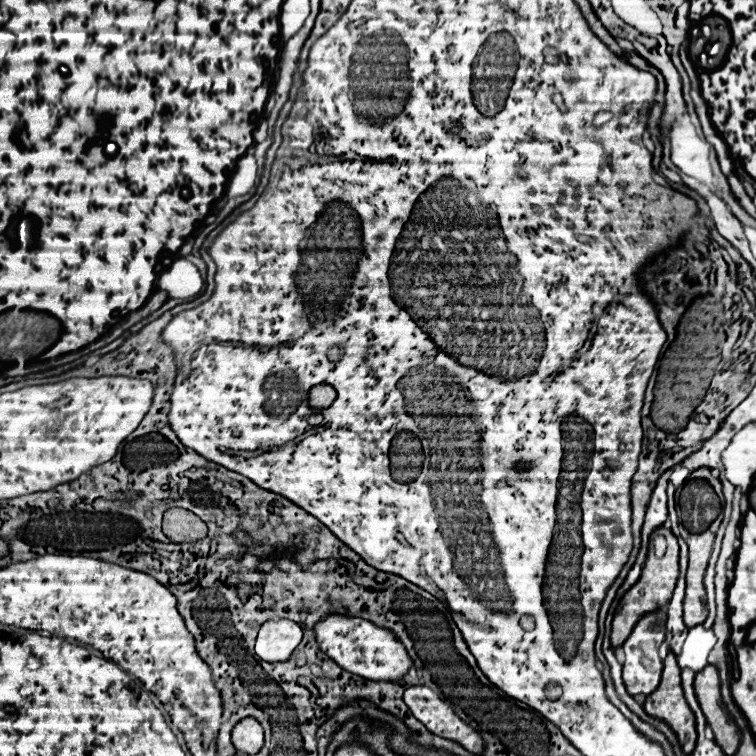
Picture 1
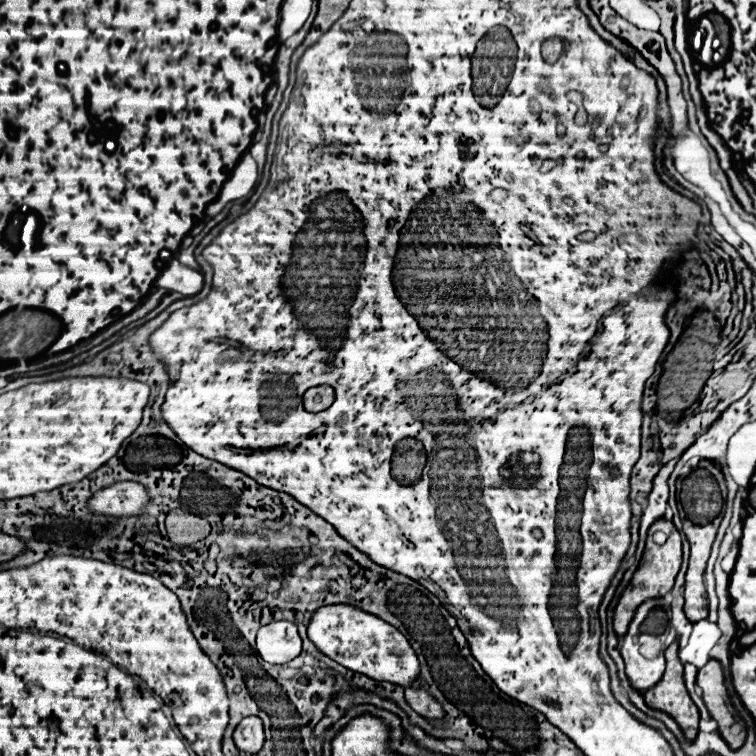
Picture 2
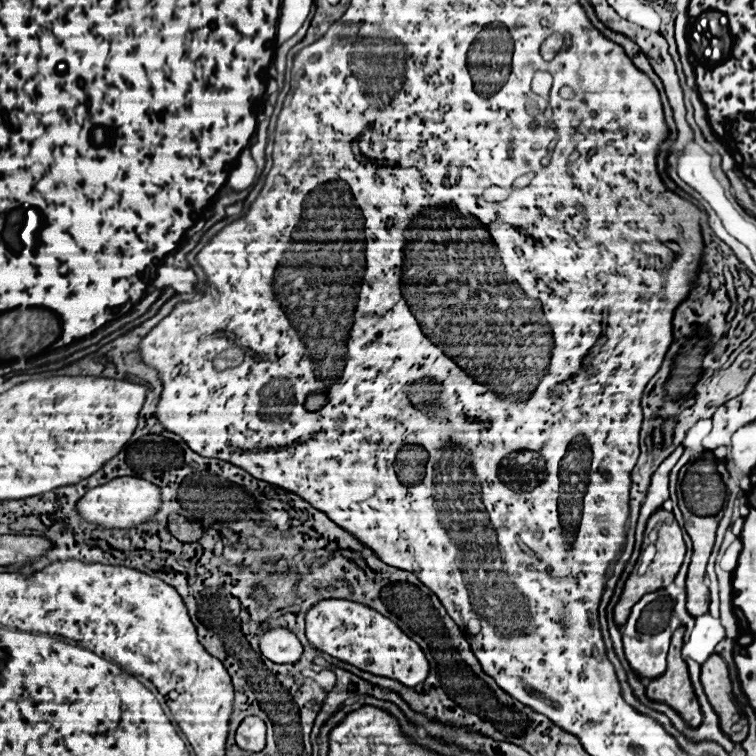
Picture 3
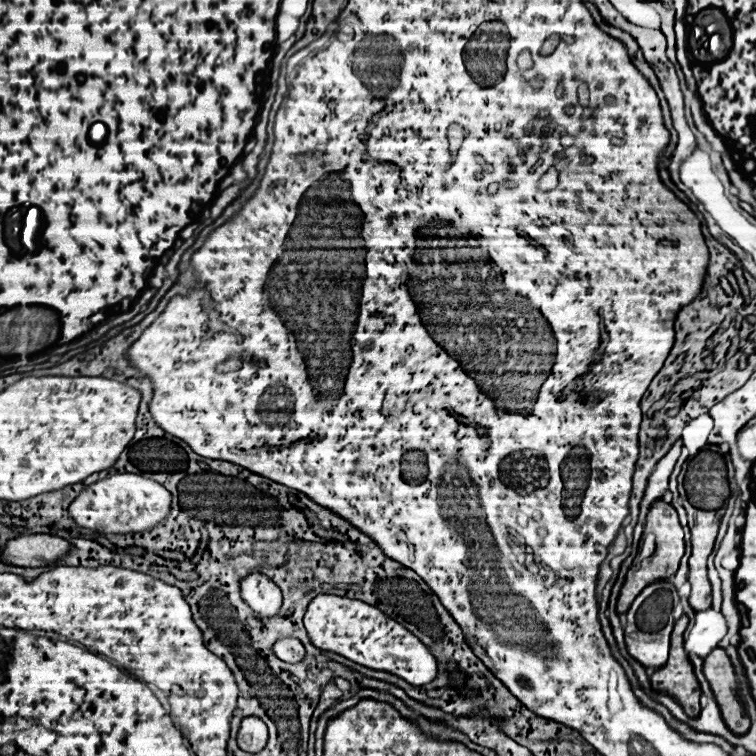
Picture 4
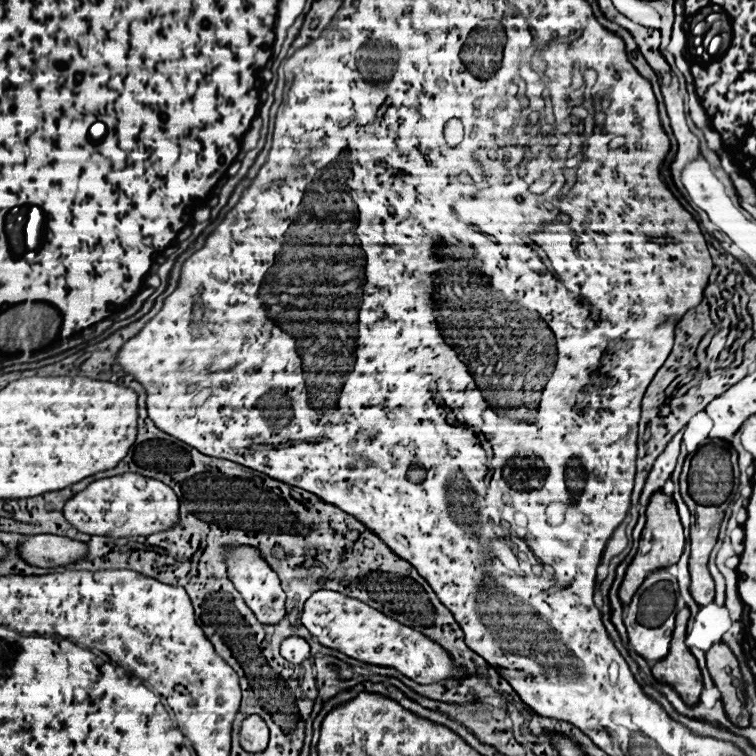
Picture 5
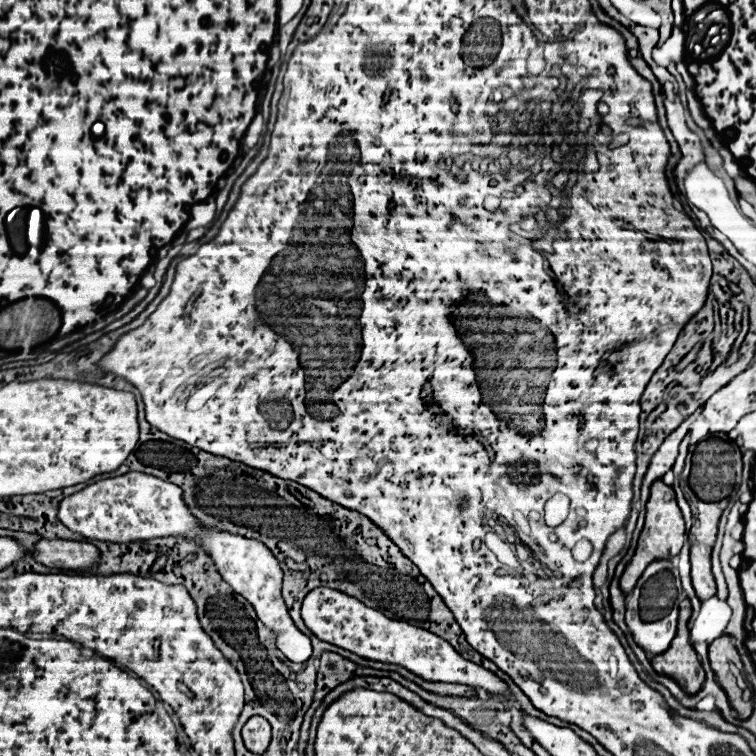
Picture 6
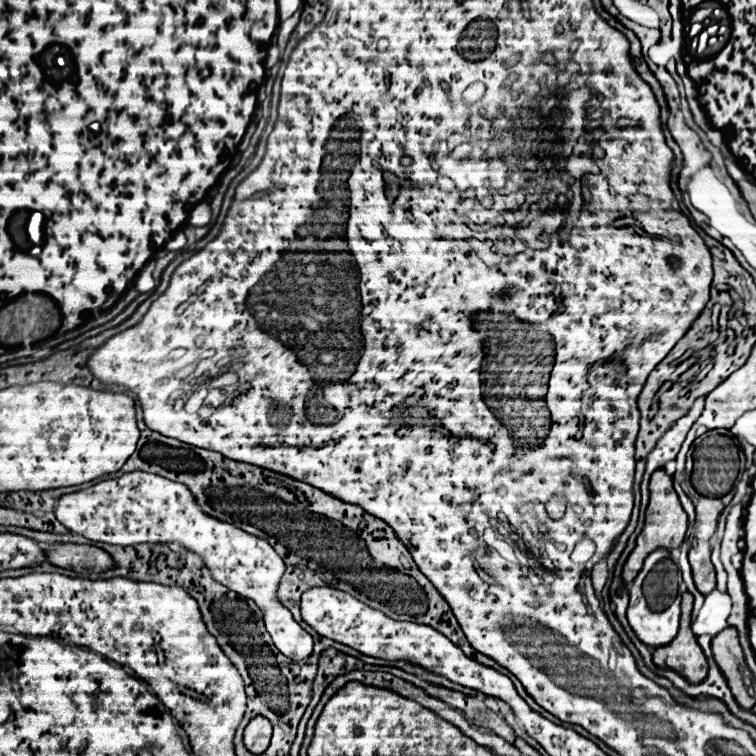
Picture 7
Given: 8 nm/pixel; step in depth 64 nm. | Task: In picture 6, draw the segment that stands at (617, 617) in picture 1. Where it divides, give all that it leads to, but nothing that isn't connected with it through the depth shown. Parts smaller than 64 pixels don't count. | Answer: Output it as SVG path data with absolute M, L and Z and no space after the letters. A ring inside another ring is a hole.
M654 480L650 486L650 500L646 504L646 524L644 530L638 538L638 548L636 554L632 556L630 564L626 566L622 578L620 578L620 588L624 590L624 594L628 594L634 586L636 580L640 578L640 572L644 572L644 568L656 560L656 556L676 556L684 544L684 534L686 534L686 524L684 524L684 516L676 504L676 494L670 486L666 486L662 480Z

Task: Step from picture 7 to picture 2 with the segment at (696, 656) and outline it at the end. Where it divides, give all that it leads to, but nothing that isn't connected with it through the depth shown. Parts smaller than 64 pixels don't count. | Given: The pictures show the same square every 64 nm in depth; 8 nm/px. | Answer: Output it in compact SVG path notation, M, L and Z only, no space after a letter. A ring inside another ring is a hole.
M678 638L666 648L664 676L644 692L644 700L650 708L668 712L680 724L688 740L696 736L700 714L684 684L684 664L678 660Z

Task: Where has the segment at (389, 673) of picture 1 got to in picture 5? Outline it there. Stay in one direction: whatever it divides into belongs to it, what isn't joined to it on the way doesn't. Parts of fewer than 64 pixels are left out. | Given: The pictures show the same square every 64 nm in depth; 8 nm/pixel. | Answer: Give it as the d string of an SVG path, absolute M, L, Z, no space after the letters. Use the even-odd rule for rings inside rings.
M334 590L314 592L304 604L301 623L312 636L318 639L320 644L328 648L336 648L368 664L392 666L420 684L434 684L440 680L450 680L454 674L462 672L462 668L454 662L448 650L444 650L438 642L430 640L428 636L424 636L422 632L410 626L404 626L388 618L386 614L370 608L368 604L356 598L348 598Z

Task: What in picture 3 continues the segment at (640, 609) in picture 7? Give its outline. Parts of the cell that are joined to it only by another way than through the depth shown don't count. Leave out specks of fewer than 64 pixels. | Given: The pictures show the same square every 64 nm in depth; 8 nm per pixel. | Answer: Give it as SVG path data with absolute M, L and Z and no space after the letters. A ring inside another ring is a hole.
M646 594L642 600L636 602L636 606L632 608L628 622L622 630L622 640L624 640L624 654L626 660L630 662L630 666L634 668L634 672L642 678L656 678L664 672L666 668L666 654L668 654L668 646L670 646L670 628L654 634L654 636L644 636L640 632L632 632L636 626L634 622L640 616L640 608L644 608L648 604L648 596Z

